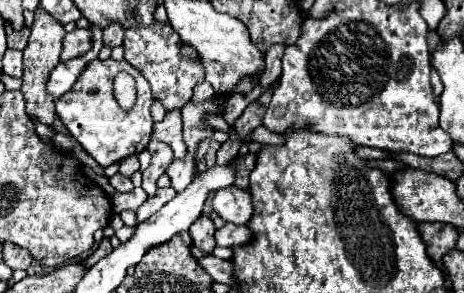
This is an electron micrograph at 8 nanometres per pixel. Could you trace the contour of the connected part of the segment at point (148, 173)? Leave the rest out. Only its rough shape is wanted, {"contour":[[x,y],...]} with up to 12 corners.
{"contour":[[160,140],[148,144],[152,162],[142,172],[142,188],[156,194],[156,180],[174,160],[172,148]]}

